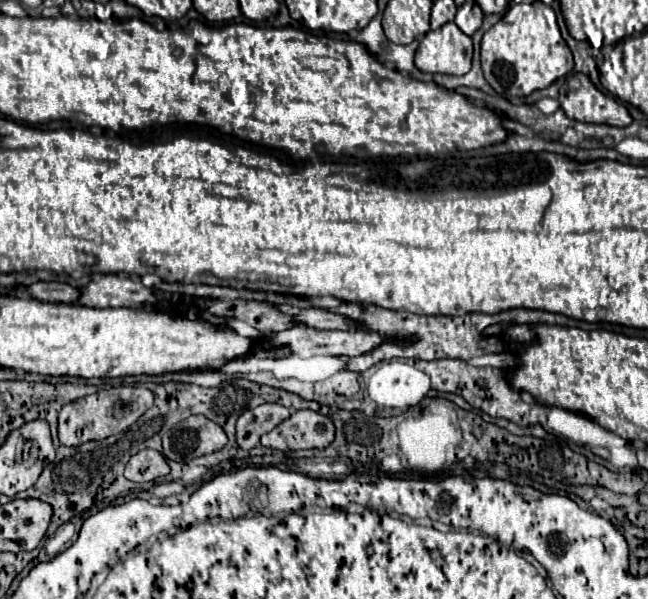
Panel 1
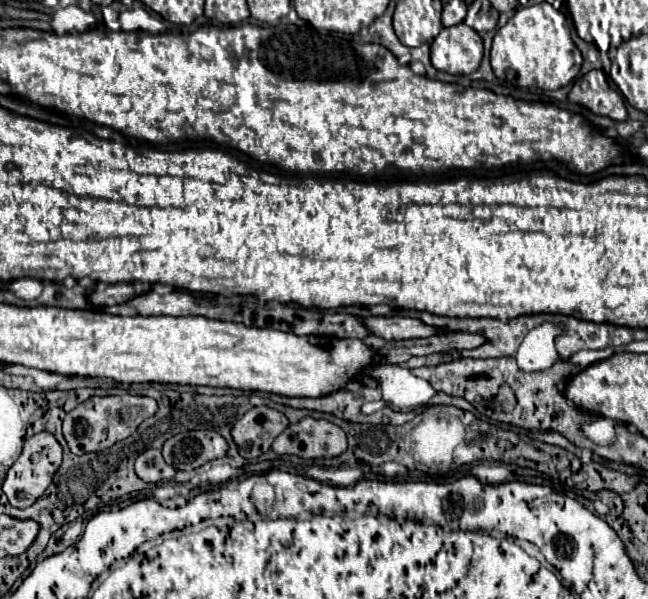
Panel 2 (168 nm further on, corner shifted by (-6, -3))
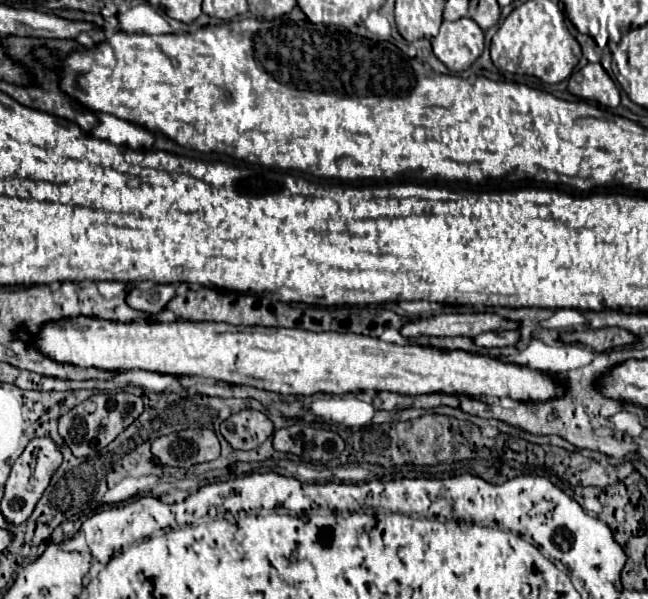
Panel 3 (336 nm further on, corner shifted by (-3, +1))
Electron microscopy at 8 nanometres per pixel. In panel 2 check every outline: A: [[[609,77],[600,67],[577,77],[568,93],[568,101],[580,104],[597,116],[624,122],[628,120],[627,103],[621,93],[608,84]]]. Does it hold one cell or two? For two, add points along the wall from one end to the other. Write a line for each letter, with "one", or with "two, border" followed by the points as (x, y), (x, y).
A: one

